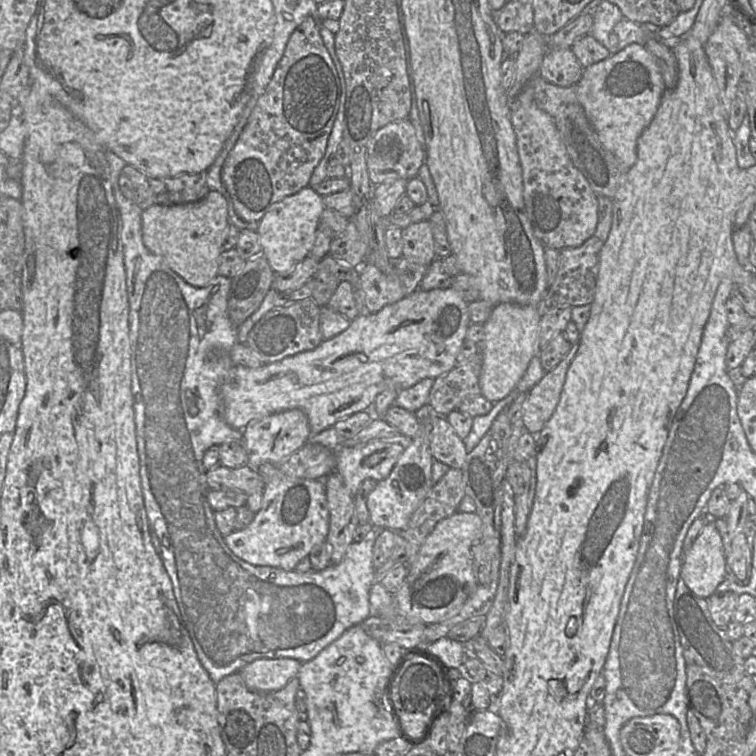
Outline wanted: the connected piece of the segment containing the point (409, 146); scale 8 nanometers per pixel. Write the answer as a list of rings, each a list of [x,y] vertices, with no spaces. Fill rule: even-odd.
[[[408,119],[392,122],[379,129],[366,147],[366,163],[370,181],[380,185],[396,179],[407,181],[417,177],[425,162],[425,151],[419,142],[416,129]]]

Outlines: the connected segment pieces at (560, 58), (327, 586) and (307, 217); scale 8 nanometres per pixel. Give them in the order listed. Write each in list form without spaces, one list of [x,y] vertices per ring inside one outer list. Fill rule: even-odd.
[[[570,48],[549,49],[537,74],[549,83],[568,87],[579,81],[583,70],[584,68]]]
[[[106,151],[106,160],[109,165],[110,180],[120,217],[120,236],[123,245],[124,266],[126,271],[126,286],[129,301],[129,339],[132,350],[132,384],[134,396],[134,412],[136,424],[137,450],[140,459],[140,480],[144,505],[150,524],[153,543],[161,556],[164,568],[169,575],[178,609],[178,622],[181,630],[181,649],[187,639],[191,639],[192,648],[196,658],[209,674],[214,683],[224,677],[239,672],[245,665],[261,658],[292,658],[302,663],[316,657],[323,649],[339,638],[349,628],[362,624],[370,616],[369,594],[374,584],[375,567],[372,562],[373,546],[378,533],[382,528],[374,528],[367,537],[352,543],[346,550],[343,558],[328,568],[320,571],[297,572],[285,571],[270,566],[254,566],[237,558],[223,543],[224,537],[215,523],[215,511],[207,503],[208,486],[206,480],[207,470],[203,466],[205,452],[212,447],[219,447],[224,443],[241,442],[242,432],[230,427],[221,416],[220,390],[221,385],[232,368],[230,351],[238,342],[237,328],[228,315],[228,297],[231,279],[216,276],[207,286],[197,288],[188,284],[176,274],[161,257],[153,254],[145,246],[142,238],[142,209],[127,199],[120,190],[119,177],[126,162],[112,151]]]
[[[305,187],[270,207],[258,222],[257,234],[265,257],[275,274],[293,269],[311,254],[321,214],[326,209],[323,197],[314,188]]]

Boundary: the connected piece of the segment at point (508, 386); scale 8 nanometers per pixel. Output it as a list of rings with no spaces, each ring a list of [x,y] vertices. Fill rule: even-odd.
[[[500,303],[492,307],[484,323],[484,337],[479,344],[482,365],[479,376],[481,395],[490,402],[508,396],[526,372],[533,357],[538,357],[540,346],[540,313],[537,306]]]

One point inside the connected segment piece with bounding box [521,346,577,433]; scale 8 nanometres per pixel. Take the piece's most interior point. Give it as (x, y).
(542, 399)

